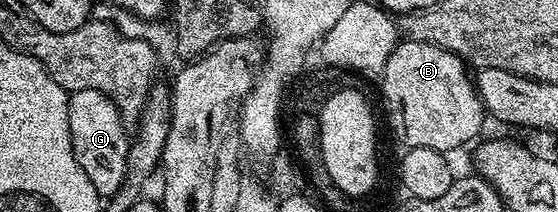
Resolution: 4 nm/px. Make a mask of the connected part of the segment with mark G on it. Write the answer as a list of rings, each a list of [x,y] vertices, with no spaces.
[[[75,90],[69,94],[69,127],[71,128],[71,148],[75,152],[75,160],[79,160],[79,168],[87,172],[87,180],[95,184],[98,194],[108,196],[124,184],[127,172],[127,152],[130,135],[125,135],[125,122],[120,110],[103,92],[94,90]]]

